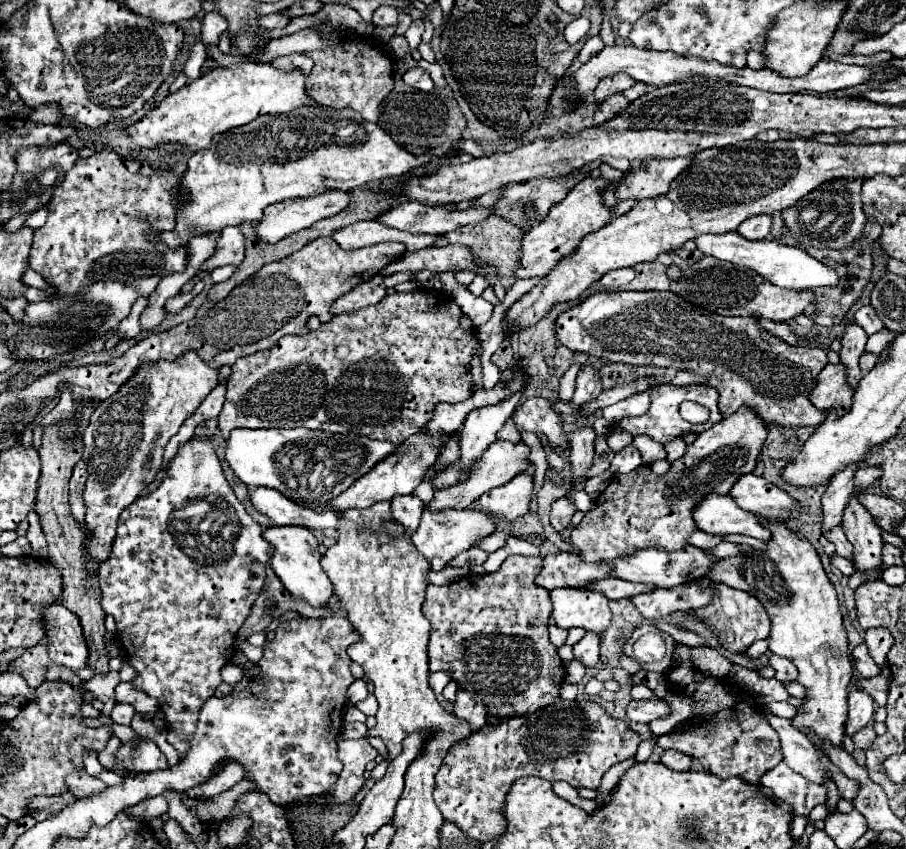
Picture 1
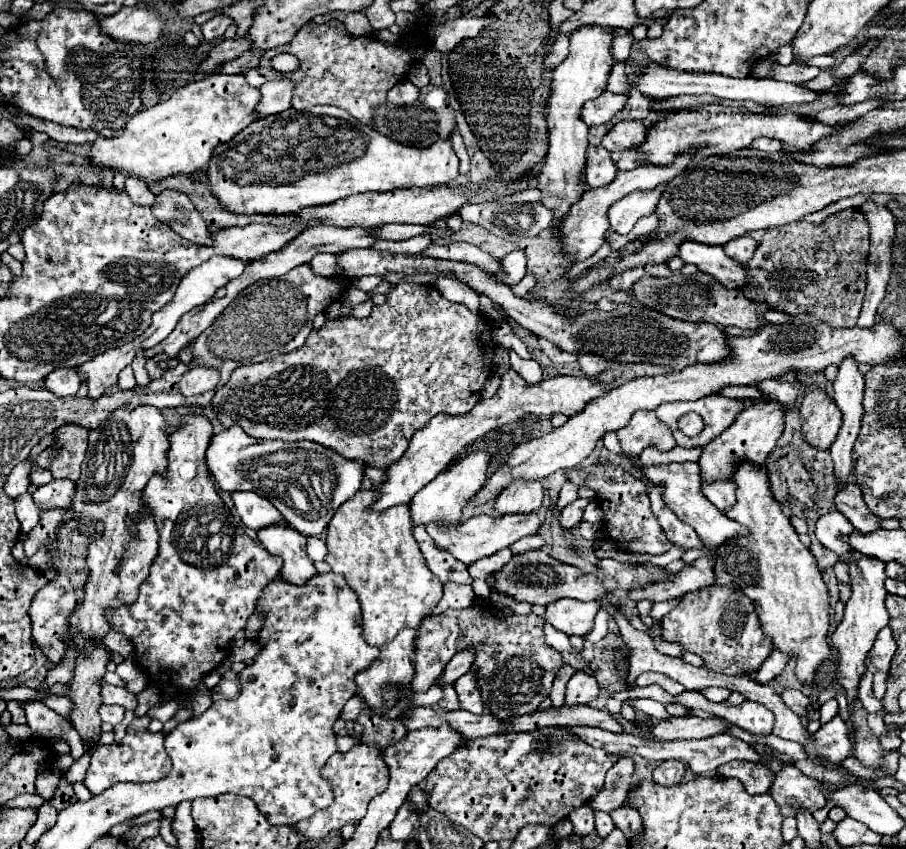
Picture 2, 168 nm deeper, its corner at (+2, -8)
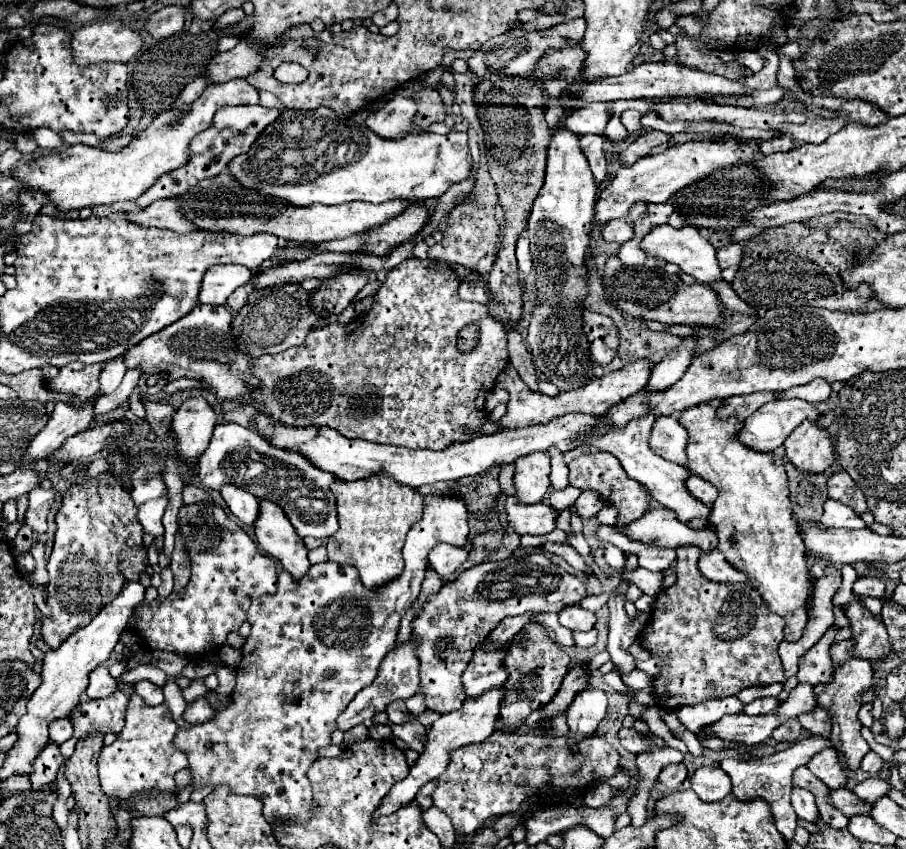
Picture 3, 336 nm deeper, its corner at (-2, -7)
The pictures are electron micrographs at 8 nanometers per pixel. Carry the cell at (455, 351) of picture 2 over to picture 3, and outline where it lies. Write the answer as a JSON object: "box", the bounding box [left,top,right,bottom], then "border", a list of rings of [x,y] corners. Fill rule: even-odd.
{"box":[224,257,508,451],"border":[[[410,257],[394,267],[388,273],[386,283],[378,289],[372,309],[366,315],[348,325],[332,323],[324,329],[314,329],[308,333],[306,343],[278,355],[262,355],[256,359],[252,369],[262,381],[262,389],[248,393],[242,401],[224,403],[224,419],[254,431],[252,415],[264,411],[286,425],[328,425],[348,439],[432,451],[442,451],[452,443],[472,439],[468,431],[482,435],[480,427],[486,419],[486,391],[494,387],[498,373],[508,365],[506,329],[488,315],[486,305],[468,303],[456,297],[456,289],[460,287],[456,275],[448,275],[448,271],[428,271],[424,263],[440,261]],[[468,323],[478,323],[482,327],[480,341],[474,351],[460,353],[456,349],[456,337]]]}

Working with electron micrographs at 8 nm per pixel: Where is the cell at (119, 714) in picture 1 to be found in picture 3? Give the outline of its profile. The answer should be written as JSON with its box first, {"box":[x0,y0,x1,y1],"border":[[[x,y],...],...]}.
{"box":[60,689,128,757],"border":[[[116,689],[114,695],[104,699],[88,699],[86,703],[78,703],[78,707],[70,715],[74,723],[74,735],[60,745],[62,755],[72,757],[76,743],[88,735],[120,733],[124,727],[126,703],[128,695],[120,689]]]}

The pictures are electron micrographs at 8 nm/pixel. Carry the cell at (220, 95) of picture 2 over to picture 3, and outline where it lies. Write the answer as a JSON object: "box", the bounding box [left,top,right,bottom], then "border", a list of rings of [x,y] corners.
{"box":[12,79,258,211],"border":[[[232,79],[206,87],[198,101],[194,101],[188,113],[170,109],[152,119],[146,131],[140,131],[138,137],[118,153],[102,151],[88,145],[72,145],[62,153],[52,153],[38,157],[30,163],[18,165],[12,171],[12,177],[22,183],[24,189],[42,191],[56,205],[58,211],[80,211],[84,207],[110,205],[114,201],[138,199],[152,183],[188,161],[188,143],[190,139],[212,125],[212,117],[220,107],[226,105],[256,105],[258,91],[248,85],[246,79]]]}

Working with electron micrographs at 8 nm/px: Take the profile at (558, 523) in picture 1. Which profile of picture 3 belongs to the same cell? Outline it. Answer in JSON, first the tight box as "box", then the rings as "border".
{"box":[576,491,604,519],"border":[[[582,491],[582,495],[576,499],[576,511],[582,519],[594,517],[604,505],[604,499],[600,499],[596,491]]]}

